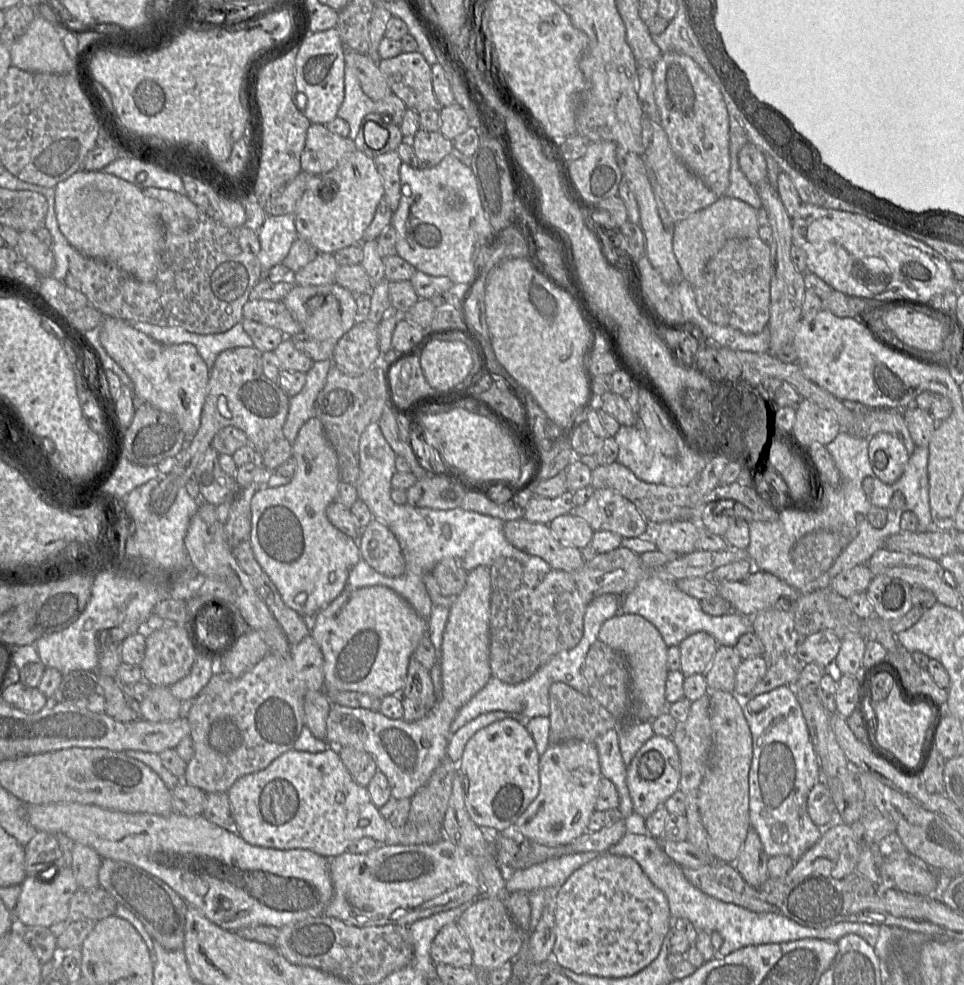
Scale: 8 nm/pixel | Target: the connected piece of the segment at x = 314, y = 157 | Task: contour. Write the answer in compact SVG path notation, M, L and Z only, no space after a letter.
M311 123L301 153L301 170L311 174L326 174L346 154L356 150L354 140L331 132L324 124Z

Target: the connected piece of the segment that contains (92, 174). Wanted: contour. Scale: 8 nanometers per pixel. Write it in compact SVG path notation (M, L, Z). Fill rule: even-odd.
M79 170L54 187L55 214L61 233L83 255L114 263L119 269L142 282L156 278L164 239L160 203L146 196L143 189L103 171Z

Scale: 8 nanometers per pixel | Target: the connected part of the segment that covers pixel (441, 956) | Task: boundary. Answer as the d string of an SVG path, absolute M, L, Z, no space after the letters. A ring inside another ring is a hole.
M449 923L440 929L431 944L430 956L435 964L475 968L472 948L455 923Z

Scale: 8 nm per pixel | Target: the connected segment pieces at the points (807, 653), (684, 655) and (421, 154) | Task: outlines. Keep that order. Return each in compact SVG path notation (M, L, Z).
M823 630L800 639L798 642L796 642L795 634L795 645L793 647L793 652L802 664L816 663L826 668L833 668L833 662L840 650L840 647L841 639L832 630Z
M706 632L689 635L679 644L681 667L684 676L705 674L717 650L717 642Z
M420 128L410 141L420 168L433 168L454 151L453 141L445 137L440 130L427 131Z

